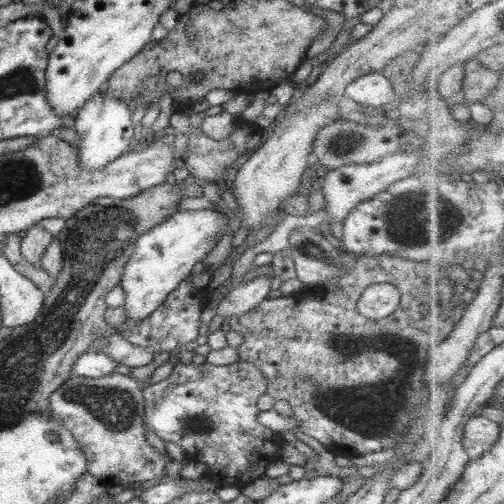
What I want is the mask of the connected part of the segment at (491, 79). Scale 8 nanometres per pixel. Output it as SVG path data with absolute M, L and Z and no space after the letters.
M477 58L463 63L465 67L465 80L463 90L466 94L466 106L473 103L482 103L487 96L497 88L501 71L485 67Z

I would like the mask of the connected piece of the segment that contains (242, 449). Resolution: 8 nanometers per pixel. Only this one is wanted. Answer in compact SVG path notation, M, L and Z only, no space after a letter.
M235 361L217 366L207 362L201 364L175 362L173 370L165 380L149 385L142 390L145 404L144 430L153 432L161 441L171 442L185 451L186 460L200 462L208 468L205 478L218 485L233 485L241 488L264 475L269 464L279 462L278 449L284 443L280 434L270 431L257 422L259 410L257 399L266 393L267 380L251 363Z

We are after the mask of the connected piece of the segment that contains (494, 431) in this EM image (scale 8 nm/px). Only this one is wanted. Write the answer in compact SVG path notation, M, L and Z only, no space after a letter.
M476 414L465 425L465 448L470 461L481 459L499 440L502 425Z

